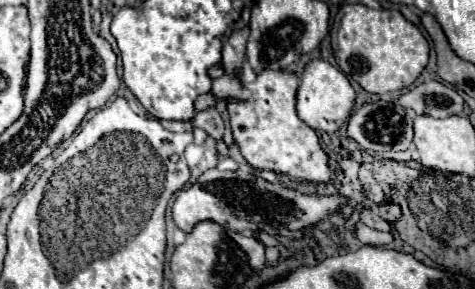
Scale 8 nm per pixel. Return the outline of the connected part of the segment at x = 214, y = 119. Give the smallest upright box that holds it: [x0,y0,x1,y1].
[192,107,224,139]

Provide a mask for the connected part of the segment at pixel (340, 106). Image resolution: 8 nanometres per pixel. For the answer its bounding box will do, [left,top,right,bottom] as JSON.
[296,59,356,133]

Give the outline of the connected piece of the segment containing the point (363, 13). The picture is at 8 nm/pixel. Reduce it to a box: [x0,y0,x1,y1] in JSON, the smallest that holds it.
[338,5,430,93]

